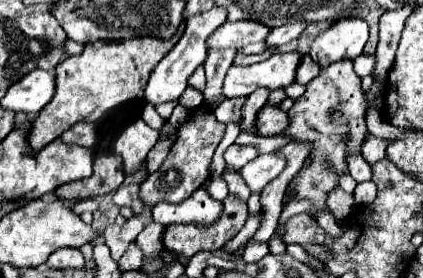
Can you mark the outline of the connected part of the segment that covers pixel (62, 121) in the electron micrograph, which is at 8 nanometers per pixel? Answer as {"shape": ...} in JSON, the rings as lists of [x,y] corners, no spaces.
{"shape":[[[184,25],[176,31],[176,37],[158,41],[158,37],[134,37],[128,41],[94,41],[88,43],[82,55],[68,57],[56,67],[56,95],[46,109],[32,121],[28,143],[32,149],[42,149],[50,141],[58,139],[66,129],[78,121],[94,123],[106,111],[144,97],[144,87],[156,63],[178,43],[184,33]]]}

